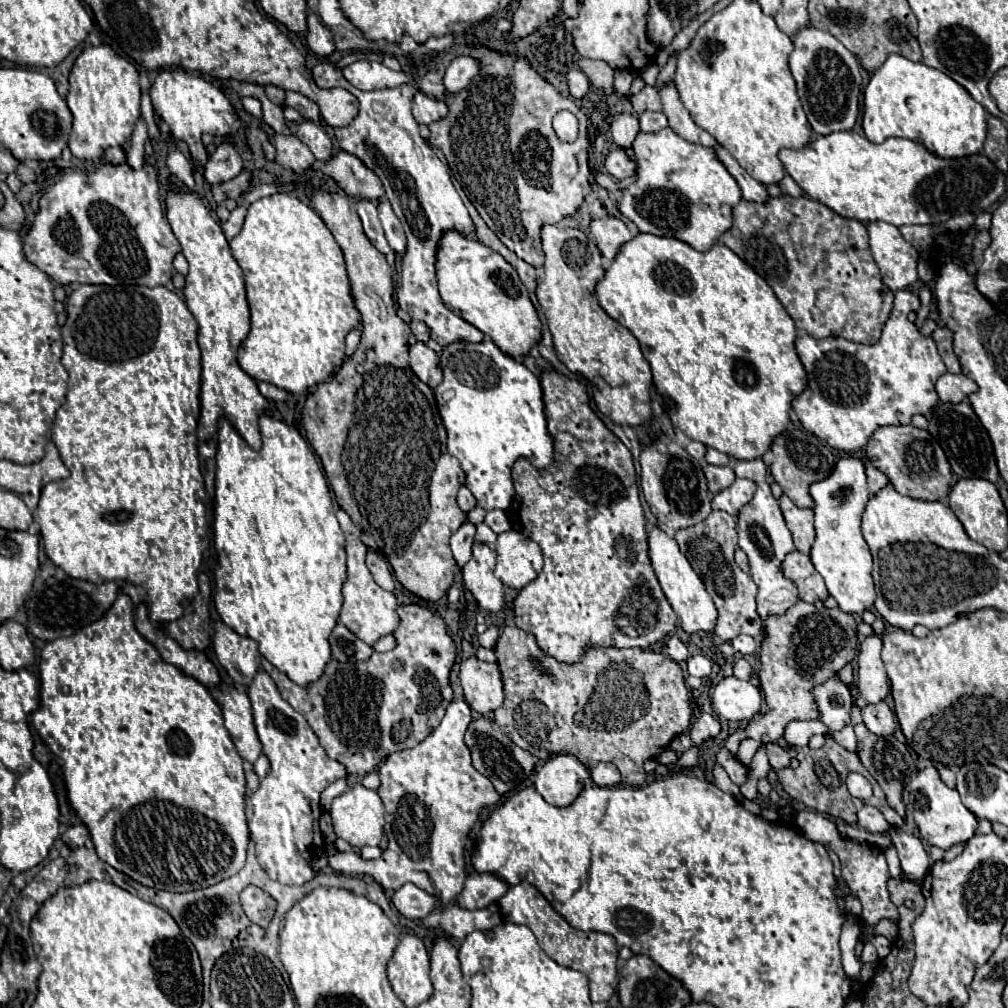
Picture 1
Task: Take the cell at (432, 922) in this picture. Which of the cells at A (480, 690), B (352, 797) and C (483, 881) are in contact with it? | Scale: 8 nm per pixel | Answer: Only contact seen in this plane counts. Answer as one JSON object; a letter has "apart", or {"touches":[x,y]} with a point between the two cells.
{"A":{"touches":[468,704]},"B":{"touches":[383,812]},"C":{"touches":[467,908]}}

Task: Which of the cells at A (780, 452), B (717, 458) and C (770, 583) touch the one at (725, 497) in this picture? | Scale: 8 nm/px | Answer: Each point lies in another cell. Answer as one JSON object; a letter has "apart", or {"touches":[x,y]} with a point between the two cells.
{"A":"apart","B":"apart","C":{"touches":[752,495]}}

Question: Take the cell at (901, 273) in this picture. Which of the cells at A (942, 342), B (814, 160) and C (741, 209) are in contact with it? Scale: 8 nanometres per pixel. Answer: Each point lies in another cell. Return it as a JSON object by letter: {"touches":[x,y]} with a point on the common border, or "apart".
{"A":"apart","B":{"touches":[884,222]},"C":{"touches":[875,262]}}

